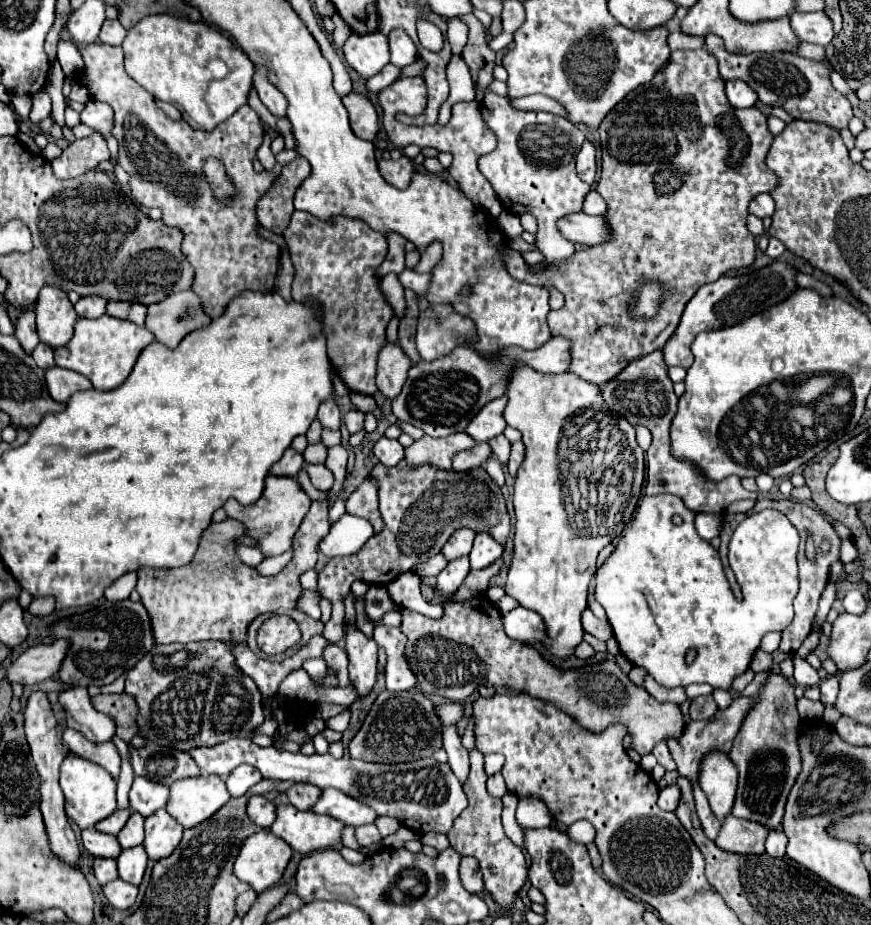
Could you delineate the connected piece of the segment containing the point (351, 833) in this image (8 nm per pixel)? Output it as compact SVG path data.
M352 826L344 827L344 829L342 831L342 844L343 844L343 846L348 847L350 849L360 851L361 846L356 841L354 827L352 827Z

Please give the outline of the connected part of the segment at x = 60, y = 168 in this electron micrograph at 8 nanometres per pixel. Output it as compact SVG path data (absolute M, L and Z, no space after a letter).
M94 133L92 137L70 143L58 159L50 161L50 165L58 179L74 179L90 169L96 169L102 161L110 161L110 151L106 141Z

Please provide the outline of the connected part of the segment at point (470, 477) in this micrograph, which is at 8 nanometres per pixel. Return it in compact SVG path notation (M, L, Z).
M404 459L396 467L386 467L382 463L374 465L368 475L376 479L380 515L386 523L380 535L366 541L360 553L352 557L330 559L330 563L318 575L318 587L322 597L332 602L330 621L324 625L324 637L328 643L338 643L344 637L344 599L350 593L352 581L360 579L368 585L388 585L400 573L414 571L414 567L444 547L448 537L468 527L474 533L486 531L500 545L506 543L510 533L510 515L506 511L506 499L502 489L490 479L484 467L474 467L470 471L444 471L434 465L412 467Z

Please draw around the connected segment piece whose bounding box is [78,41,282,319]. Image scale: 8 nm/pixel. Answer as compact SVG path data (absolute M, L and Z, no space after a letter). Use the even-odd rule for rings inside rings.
M92 43L80 49L84 69L78 71L78 81L96 101L106 101L114 111L112 135L120 145L118 165L130 173L132 195L148 209L160 207L164 223L184 231L182 253L196 269L192 291L204 299L204 311L216 319L228 303L242 291L272 293L278 273L280 247L258 235L256 203L280 175L282 165L276 163L270 171L256 173L252 159L262 141L262 121L248 105L240 107L232 117L222 121L212 131L196 131L186 121L168 119L156 105L154 97L142 89L124 71L122 47ZM206 157L218 157L226 165L226 173L238 189L236 201L220 205L208 191L208 181L202 175Z

